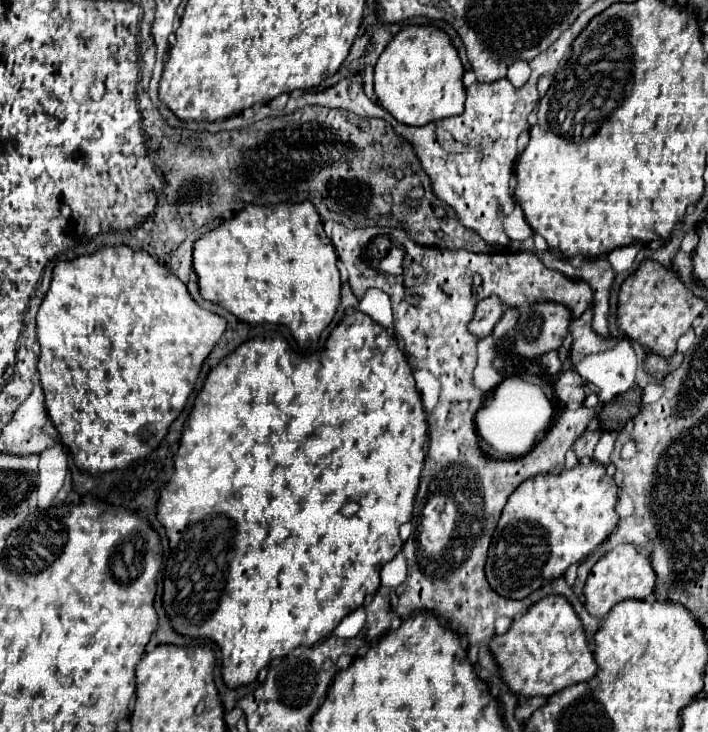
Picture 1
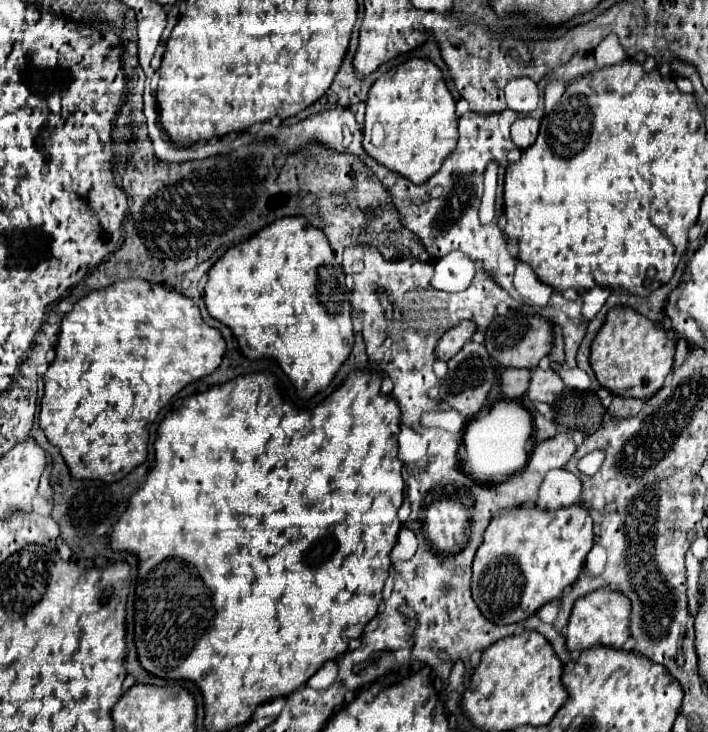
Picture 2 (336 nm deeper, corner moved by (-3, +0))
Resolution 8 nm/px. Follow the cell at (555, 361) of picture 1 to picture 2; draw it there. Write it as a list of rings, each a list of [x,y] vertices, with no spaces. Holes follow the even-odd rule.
[[[505,369],[501,375],[501,391],[509,399],[519,399],[527,393],[529,379],[531,379],[531,369]]]

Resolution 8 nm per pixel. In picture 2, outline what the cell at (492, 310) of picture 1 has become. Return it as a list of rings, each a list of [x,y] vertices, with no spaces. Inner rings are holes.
[[[461,321],[457,327],[449,329],[437,343],[437,357],[441,361],[449,361],[451,357],[455,357],[455,353],[459,353],[459,349],[463,349],[467,341],[471,341],[475,331],[477,329],[475,325],[471,325],[471,321]]]

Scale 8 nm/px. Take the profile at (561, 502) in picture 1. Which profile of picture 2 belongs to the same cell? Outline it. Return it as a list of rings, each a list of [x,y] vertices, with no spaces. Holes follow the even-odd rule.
[[[525,505],[503,509],[491,519],[473,561],[471,589],[479,611],[497,625],[525,621],[577,581],[583,571],[583,557],[593,545],[593,521],[583,505],[557,511]]]

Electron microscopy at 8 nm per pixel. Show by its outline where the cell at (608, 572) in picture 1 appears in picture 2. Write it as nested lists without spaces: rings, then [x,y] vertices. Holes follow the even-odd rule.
[[[601,587],[595,589],[575,601],[571,611],[571,619],[567,625],[567,649],[569,651],[583,651],[593,645],[609,645],[609,647],[623,647],[629,639],[629,623],[631,623],[631,601],[623,597],[617,589]]]

